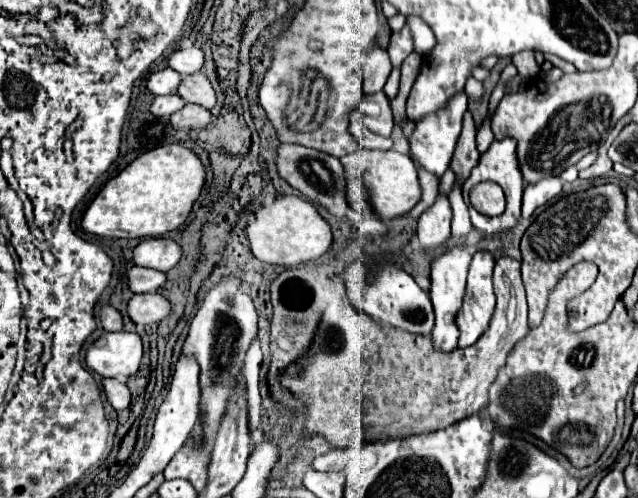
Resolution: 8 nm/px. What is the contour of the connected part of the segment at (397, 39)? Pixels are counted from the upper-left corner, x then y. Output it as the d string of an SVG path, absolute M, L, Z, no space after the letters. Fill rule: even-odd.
M406 26L400 32L392 34L390 44L388 44L388 56L390 56L390 62L394 68L400 68L402 62L406 60L406 56L412 54L412 50L414 50L412 36L410 36L410 30Z

